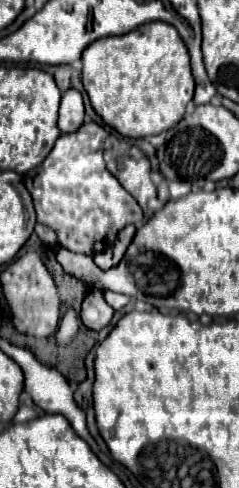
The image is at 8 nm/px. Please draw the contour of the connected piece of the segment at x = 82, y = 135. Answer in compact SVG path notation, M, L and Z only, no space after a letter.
M85 122L79 130L61 134L43 164L25 174L25 186L33 196L37 222L55 228L61 246L89 256L109 248L121 228L143 218L137 200L105 168L105 138L107 132L101 124Z

